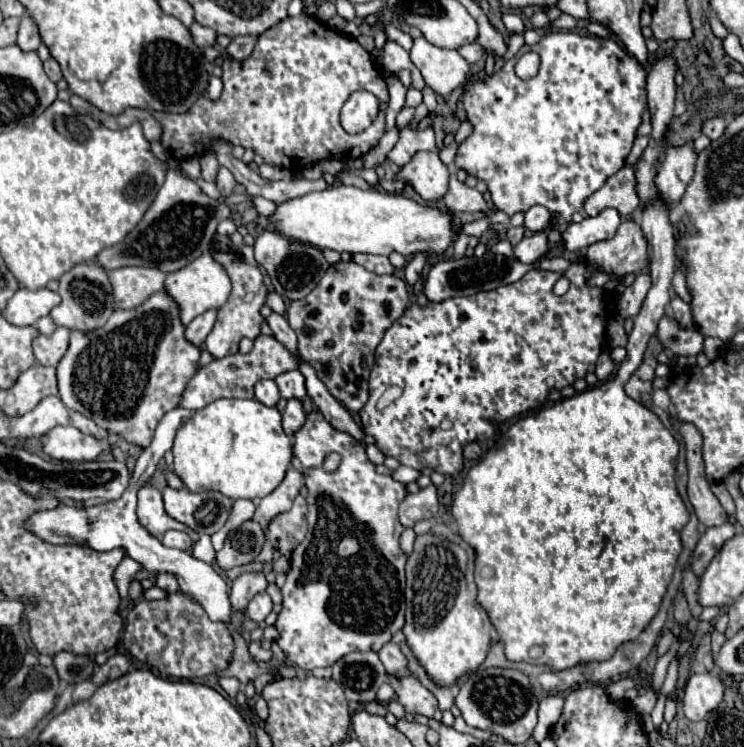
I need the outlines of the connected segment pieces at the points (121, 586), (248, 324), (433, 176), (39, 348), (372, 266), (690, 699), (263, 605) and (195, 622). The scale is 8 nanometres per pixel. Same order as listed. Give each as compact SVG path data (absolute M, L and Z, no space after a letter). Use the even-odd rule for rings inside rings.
M129 556L123 558L123 562L119 564L117 572L115 572L115 582L121 598L127 598L127 590L129 590L129 580L141 570L143 566L139 562L133 562Z
M215 252L215 260L219 260L231 282L233 282L233 290L231 290L231 296L227 300L227 304L223 308L219 308L219 314L217 314L217 322L215 322L215 328L211 330L211 334L207 336L205 340L205 348L215 356L215 358L225 358L229 354L235 354L239 350L239 340L241 338L257 338L261 334L261 322L263 322L263 316L259 314L261 306L265 304L265 296L267 296L267 288L263 284L263 274L257 266L249 266L245 264L235 252Z
M417 152L397 178L409 182L421 198L439 200L447 192L449 170L435 152Z
M57 328L51 336L37 336L33 340L33 352L39 364L43 366L57 366L59 360L65 356L69 346L69 330Z
M355 254L353 260L355 260L357 264L361 264L363 268L375 272L375 274L393 274L393 266L391 266L391 262L389 262L387 256L365 254L365 258L359 258L359 254Z
M703 672L691 674L685 696L683 696L683 710L689 720L703 720L711 710L719 706L723 700L723 682L719 676Z
M261 592L261 594L257 594L251 602L249 602L249 606L247 606L247 616L253 620L253 622L263 622L267 616L269 616L269 612L271 612L271 598L269 598L269 594L267 592Z
M175 592L163 600L141 600L129 612L123 630L123 644L131 658L147 662L167 678L203 678L229 666L233 638L227 624L207 618L203 608L189 596Z

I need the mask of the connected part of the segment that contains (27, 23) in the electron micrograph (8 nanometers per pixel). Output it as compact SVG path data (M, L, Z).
M25 14L25 16L21 18L17 44L19 44L19 48L23 48L25 52L29 52L29 50L37 50L39 44L41 44L39 30L37 30L37 26L35 26L35 22L33 22L33 18L31 18L29 14Z

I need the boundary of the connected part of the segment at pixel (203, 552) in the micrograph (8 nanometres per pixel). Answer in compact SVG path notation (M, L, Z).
M203 534L195 546L193 546L193 552L191 552L197 560L203 560L203 562L211 562L215 558L215 550L213 550L213 544L211 544L211 538L207 534Z

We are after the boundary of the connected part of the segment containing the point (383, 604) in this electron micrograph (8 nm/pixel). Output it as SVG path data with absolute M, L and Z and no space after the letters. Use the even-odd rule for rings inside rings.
M319 410L311 412L303 424L303 428L293 434L293 468L297 468L299 472L303 472L305 476L305 486L309 490L307 494L307 504L309 504L309 514L307 514L307 520L309 520L309 532L305 536L305 540L293 550L293 556L291 556L291 568L287 572L287 580L281 588L281 594L283 594L283 610L279 612L279 618L275 622L275 628L279 630L279 638L277 638L277 644L279 648L285 652L285 656L299 668L311 672L313 668L325 668L325 666L333 666L337 660L341 660L345 654L349 652L365 652L365 650L371 650L373 652L379 652L395 632L399 632L405 624L405 596L403 596L403 588L405 588L405 562L407 562L407 556L401 552L399 548L399 536L403 532L403 526L397 518L397 508L399 508L399 502L407 496L407 490L401 482L395 482L391 476L383 476L383 474L377 474L375 472L375 466L367 460L367 454L365 454L365 448L359 446L351 436L347 436L345 432L339 432L335 428L331 428L331 424L327 424L327 420L323 418L323 414ZM331 452L337 452L341 454L341 464L335 472L325 472L323 470L323 460L327 454Z

